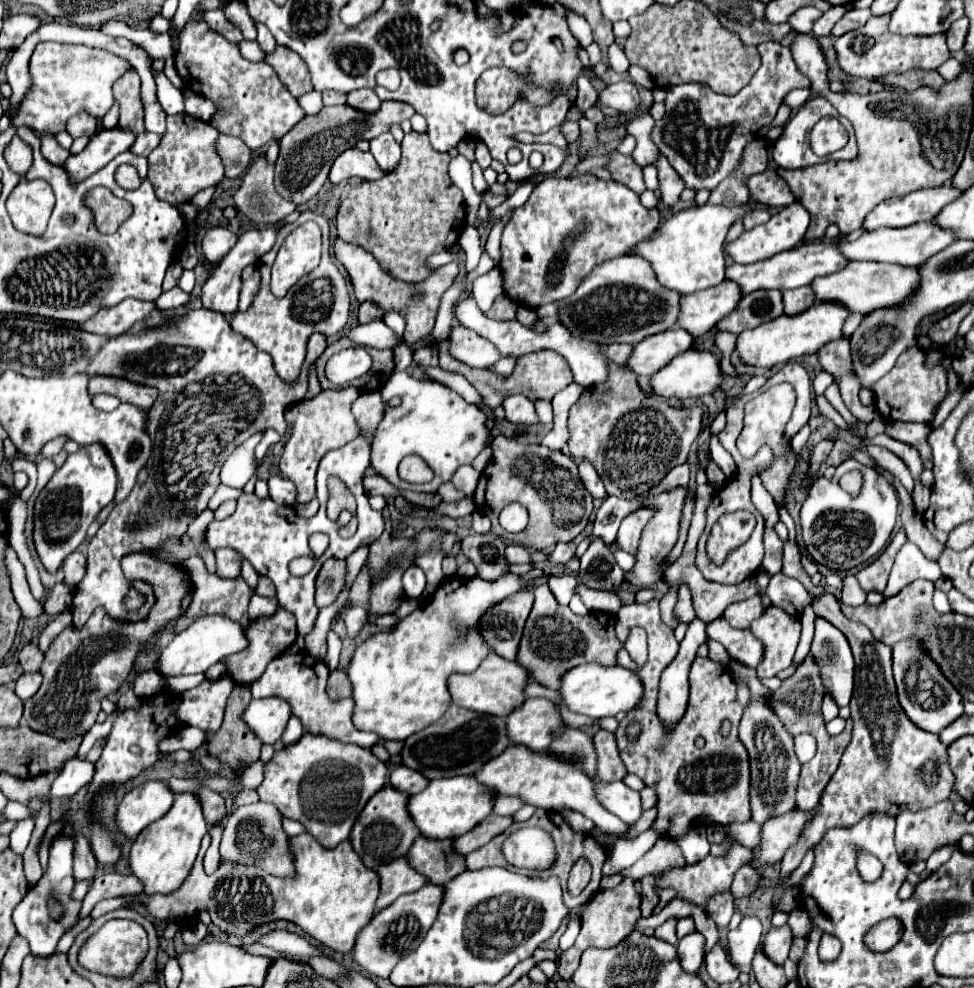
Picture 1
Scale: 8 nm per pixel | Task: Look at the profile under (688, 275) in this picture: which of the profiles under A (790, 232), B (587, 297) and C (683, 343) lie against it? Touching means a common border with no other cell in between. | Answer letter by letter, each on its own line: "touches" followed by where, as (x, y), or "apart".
A: touches (722, 249)
B: touches (654, 275)
C: apart

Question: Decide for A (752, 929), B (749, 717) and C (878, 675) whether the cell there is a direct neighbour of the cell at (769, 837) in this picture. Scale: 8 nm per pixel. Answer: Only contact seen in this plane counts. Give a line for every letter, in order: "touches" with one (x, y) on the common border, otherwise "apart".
A: apart
B: touches (779, 815)
C: touches (797, 837)

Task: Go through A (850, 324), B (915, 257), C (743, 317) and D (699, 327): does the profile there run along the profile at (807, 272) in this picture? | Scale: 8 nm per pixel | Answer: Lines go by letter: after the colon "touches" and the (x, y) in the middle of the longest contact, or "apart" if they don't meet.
A: apart
B: touches (840, 252)
C: touches (763, 289)
D: touches (735, 284)

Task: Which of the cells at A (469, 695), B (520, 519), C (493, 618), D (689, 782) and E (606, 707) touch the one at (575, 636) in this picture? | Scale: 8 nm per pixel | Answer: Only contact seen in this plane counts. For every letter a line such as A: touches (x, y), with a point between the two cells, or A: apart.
A: touches (523, 668)
B: apart
C: touches (524, 624)
D: touches (615, 633)
E: touches (582, 664)

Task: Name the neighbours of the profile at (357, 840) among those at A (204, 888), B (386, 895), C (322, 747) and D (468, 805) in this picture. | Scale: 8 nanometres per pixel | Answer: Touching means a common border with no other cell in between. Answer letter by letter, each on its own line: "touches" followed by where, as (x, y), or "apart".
A: touches (358, 856)
B: touches (390, 862)
C: touches (363, 808)
D: touches (411, 817)

